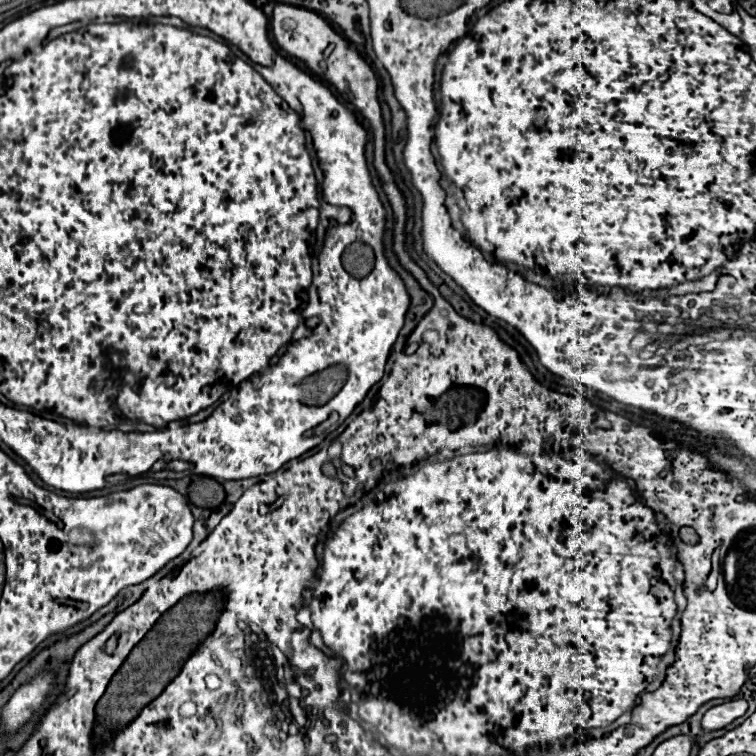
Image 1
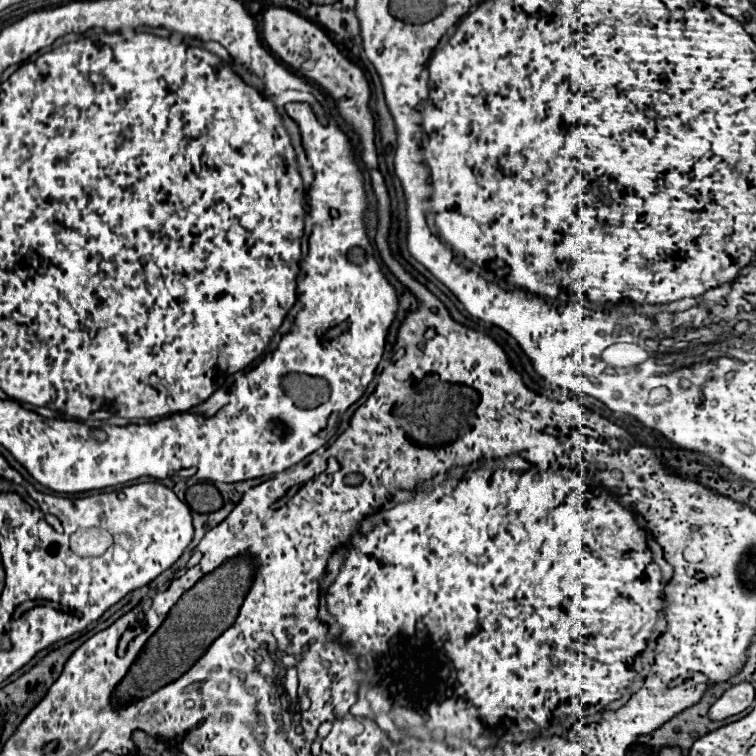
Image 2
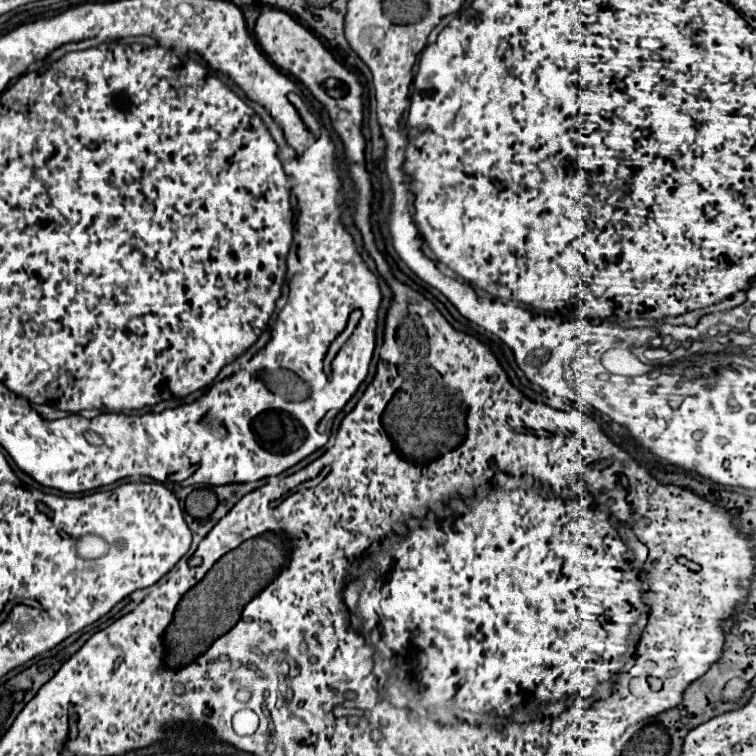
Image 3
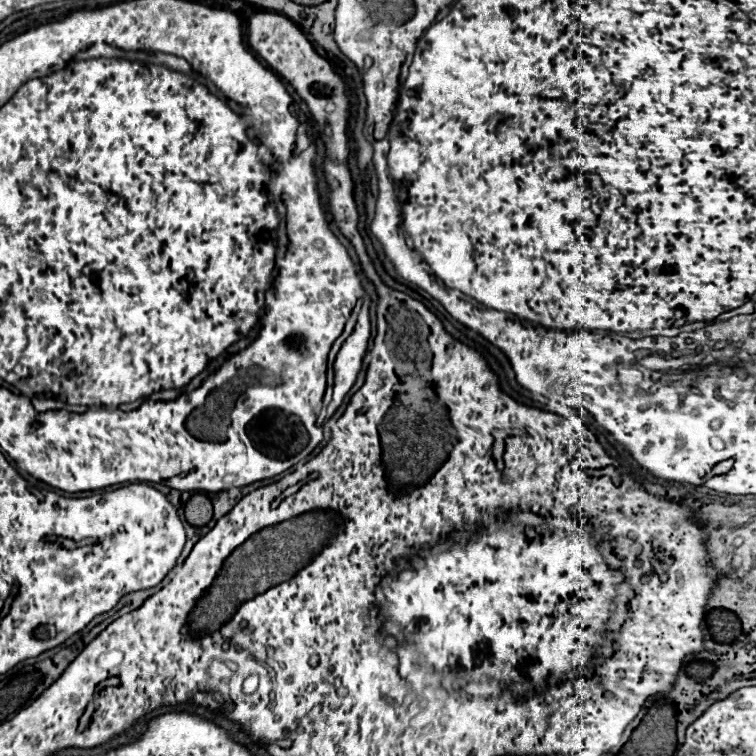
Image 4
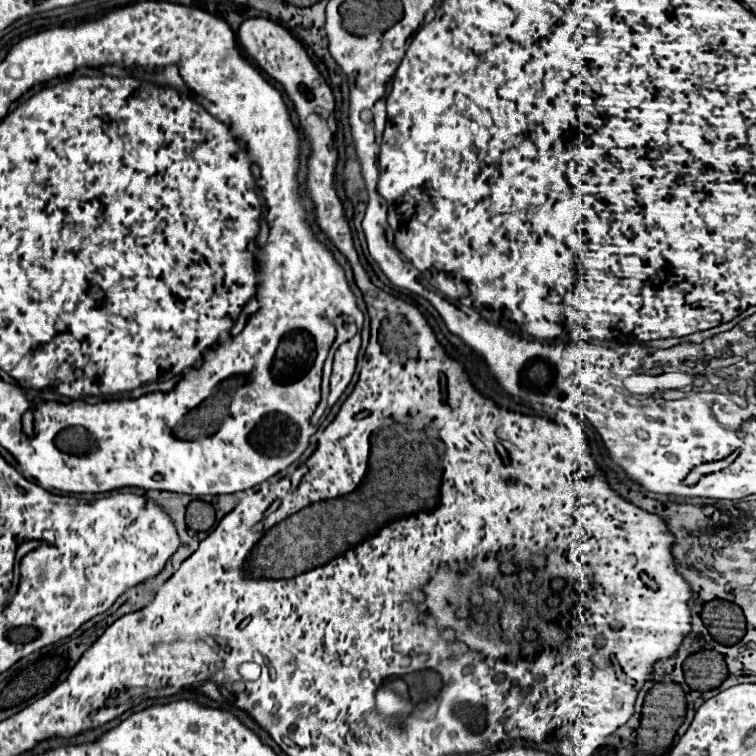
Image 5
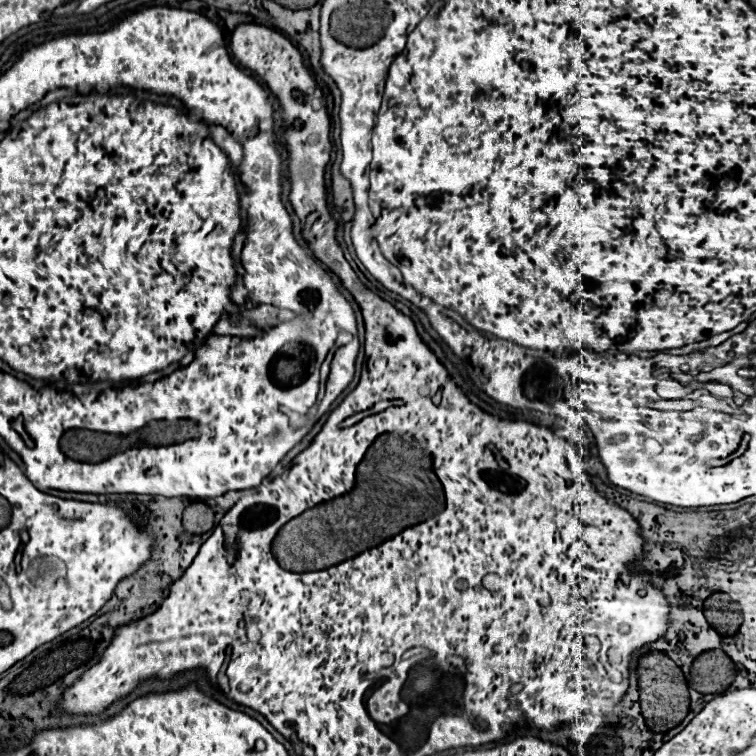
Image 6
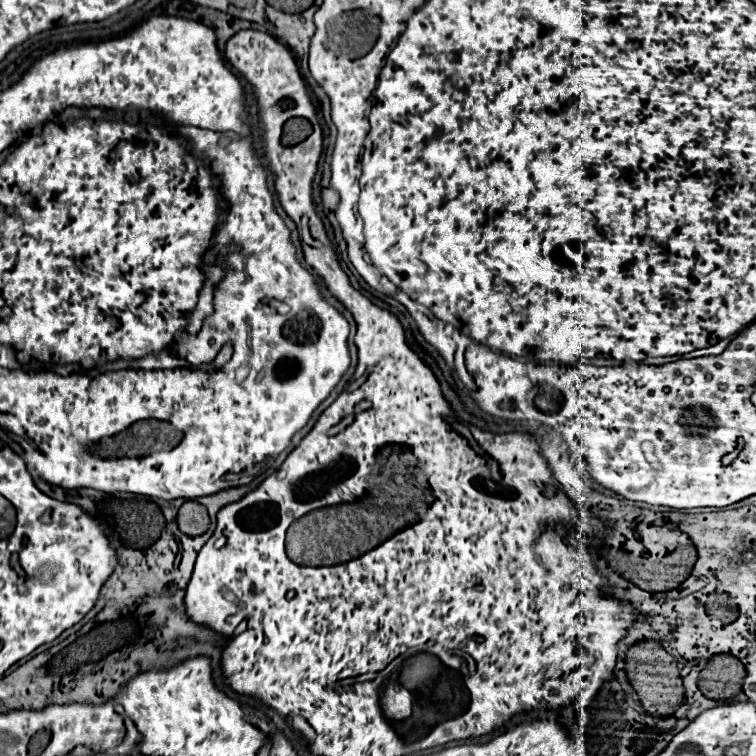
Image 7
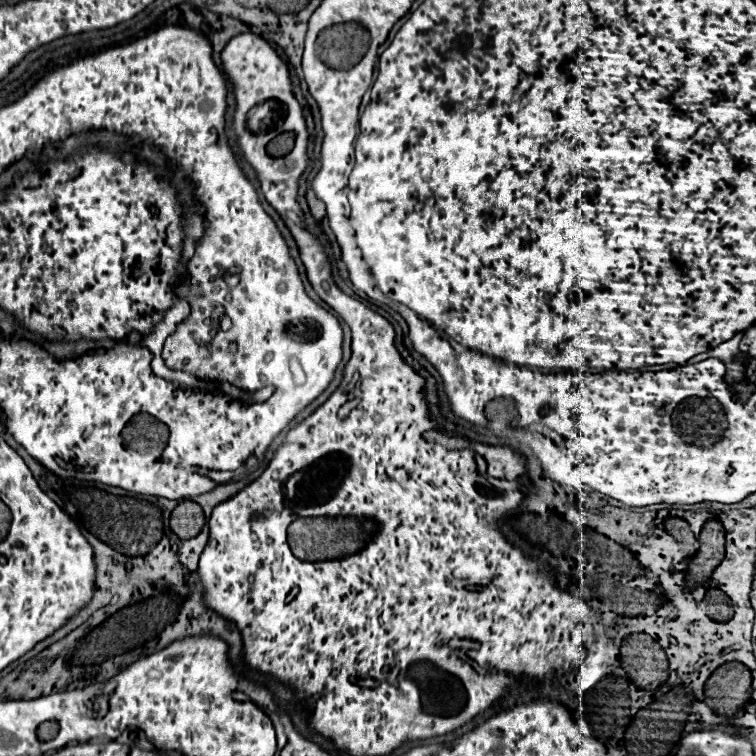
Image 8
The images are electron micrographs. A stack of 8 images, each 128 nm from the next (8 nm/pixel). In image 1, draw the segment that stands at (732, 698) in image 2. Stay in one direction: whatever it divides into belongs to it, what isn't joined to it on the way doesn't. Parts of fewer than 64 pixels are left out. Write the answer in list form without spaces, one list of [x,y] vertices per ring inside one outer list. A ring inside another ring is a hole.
[[[736,698],[730,702],[724,702],[720,706],[710,708],[704,718],[702,718],[702,728],[704,730],[720,730],[740,718],[748,710],[748,702],[744,698]]]

